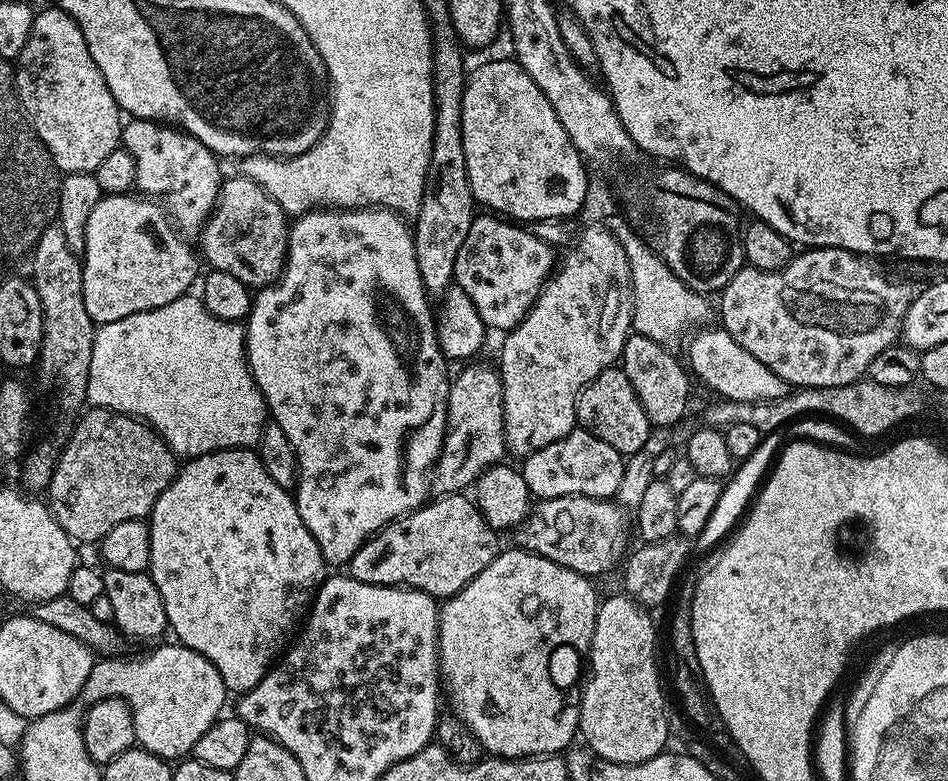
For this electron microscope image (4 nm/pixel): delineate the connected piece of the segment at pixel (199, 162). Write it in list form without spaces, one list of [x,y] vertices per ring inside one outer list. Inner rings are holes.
[[[129,119],[122,128],[122,147],[134,158],[136,163],[135,187],[145,197],[155,198],[168,213],[173,225],[181,233],[199,233],[208,221],[208,215],[212,207],[216,205],[216,199],[220,193],[222,177],[220,175],[220,160],[216,153],[210,151],[198,138],[175,126],[169,126],[155,120]]]

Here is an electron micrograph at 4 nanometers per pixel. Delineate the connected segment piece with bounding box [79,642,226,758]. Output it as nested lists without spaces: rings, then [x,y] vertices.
[[[171,643],[154,649],[152,656],[140,656],[137,660],[97,659],[82,686],[79,699],[89,705],[108,700],[111,696],[120,697],[123,692],[132,692],[132,688],[168,688],[168,724],[172,724],[172,744],[176,744],[176,752],[184,758],[191,753],[192,743],[225,711],[226,689],[218,670],[205,656],[182,643]]]

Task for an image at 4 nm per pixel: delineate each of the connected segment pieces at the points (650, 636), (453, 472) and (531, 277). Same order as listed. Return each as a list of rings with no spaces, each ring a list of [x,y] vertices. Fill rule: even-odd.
[[[619,595],[601,599],[596,610],[592,645],[586,649],[584,693],[578,696],[578,732],[601,760],[644,764],[665,751],[668,740],[664,688],[656,669],[656,628],[651,615],[631,596]]]
[[[468,362],[460,373],[451,377],[448,385],[448,431],[444,433],[444,445],[440,457],[430,473],[430,488],[436,496],[450,496],[465,491],[464,487],[475,485],[476,479],[489,467],[501,463],[506,456],[504,442],[504,387],[499,371],[488,364]],[[468,432],[476,432],[476,440],[468,440]]]
[[[496,214],[477,215],[454,262],[455,287],[470,294],[482,322],[489,329],[511,330],[536,304],[540,287],[554,271],[553,245],[534,238],[527,227]]]

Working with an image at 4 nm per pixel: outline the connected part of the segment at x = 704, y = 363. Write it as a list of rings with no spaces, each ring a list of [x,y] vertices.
[[[704,326],[691,333],[688,344],[688,360],[686,356],[687,367],[691,373],[701,380],[712,392],[717,392],[717,397],[734,402],[774,402],[774,398],[787,396],[790,391],[790,385],[770,366],[758,362],[750,350],[742,350],[734,338],[722,326]]]

